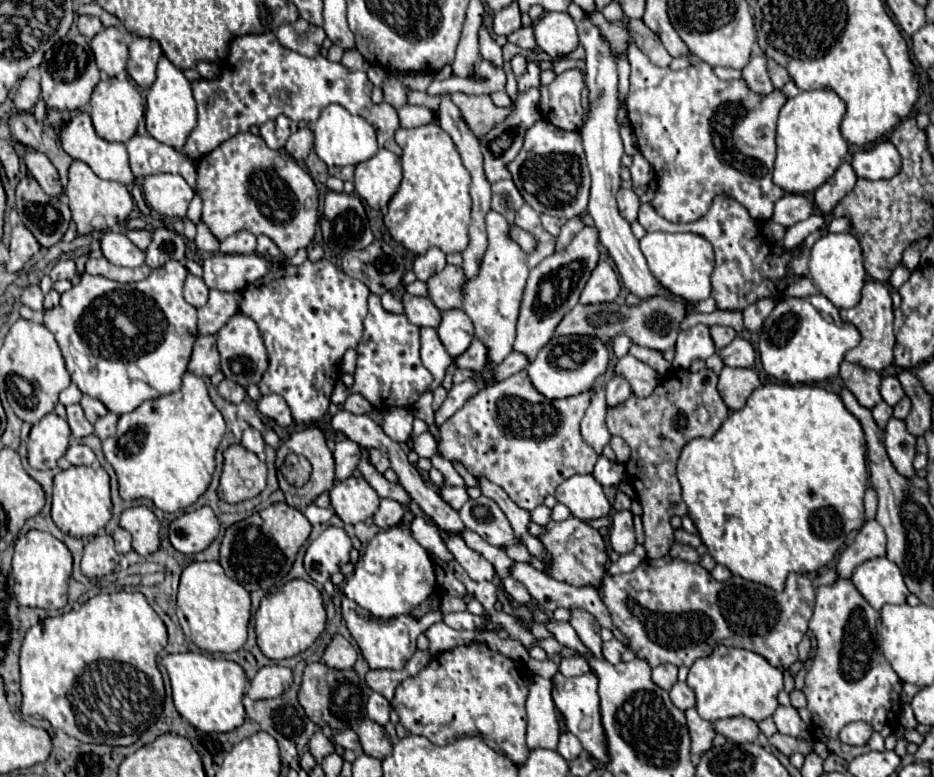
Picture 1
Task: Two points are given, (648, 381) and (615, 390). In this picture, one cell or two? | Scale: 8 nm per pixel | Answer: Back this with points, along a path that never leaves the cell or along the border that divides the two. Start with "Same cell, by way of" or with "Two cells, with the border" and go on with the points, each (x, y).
Two cells, with the border (611, 374), (624, 377), (628, 381), (628, 384), (631, 388), (631, 395)

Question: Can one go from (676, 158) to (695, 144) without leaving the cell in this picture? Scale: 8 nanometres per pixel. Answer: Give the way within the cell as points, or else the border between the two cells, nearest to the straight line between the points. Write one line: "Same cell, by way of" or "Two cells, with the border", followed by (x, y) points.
Same cell, by way of (677, 159)

